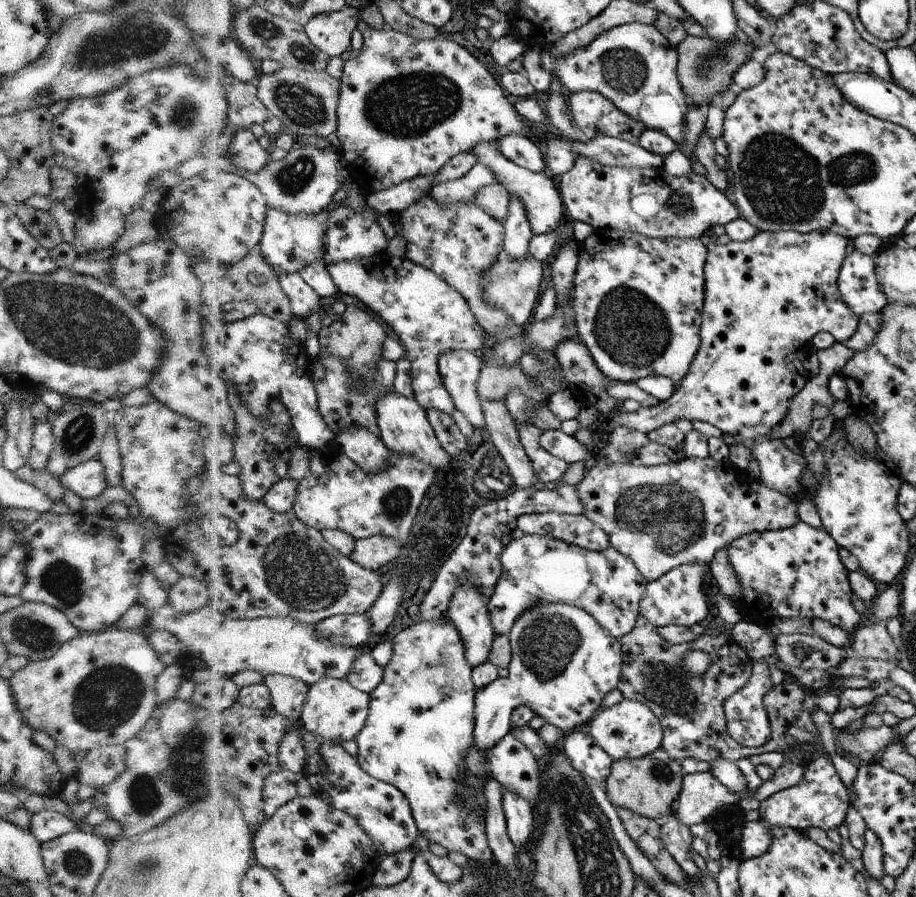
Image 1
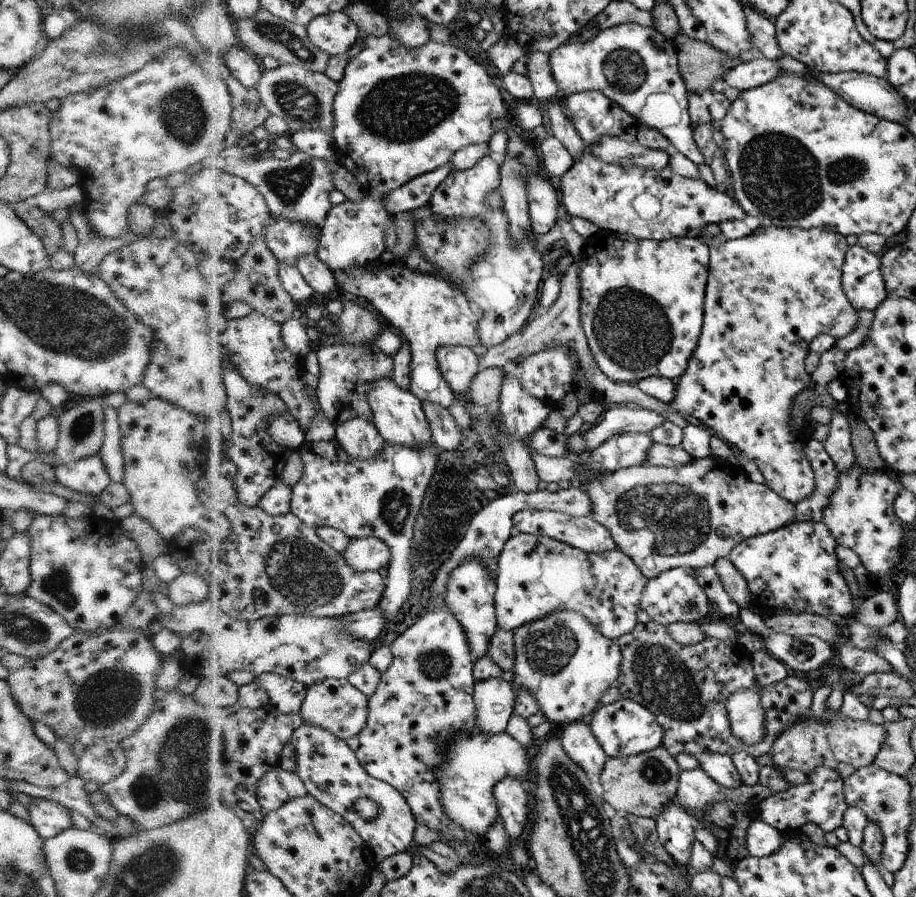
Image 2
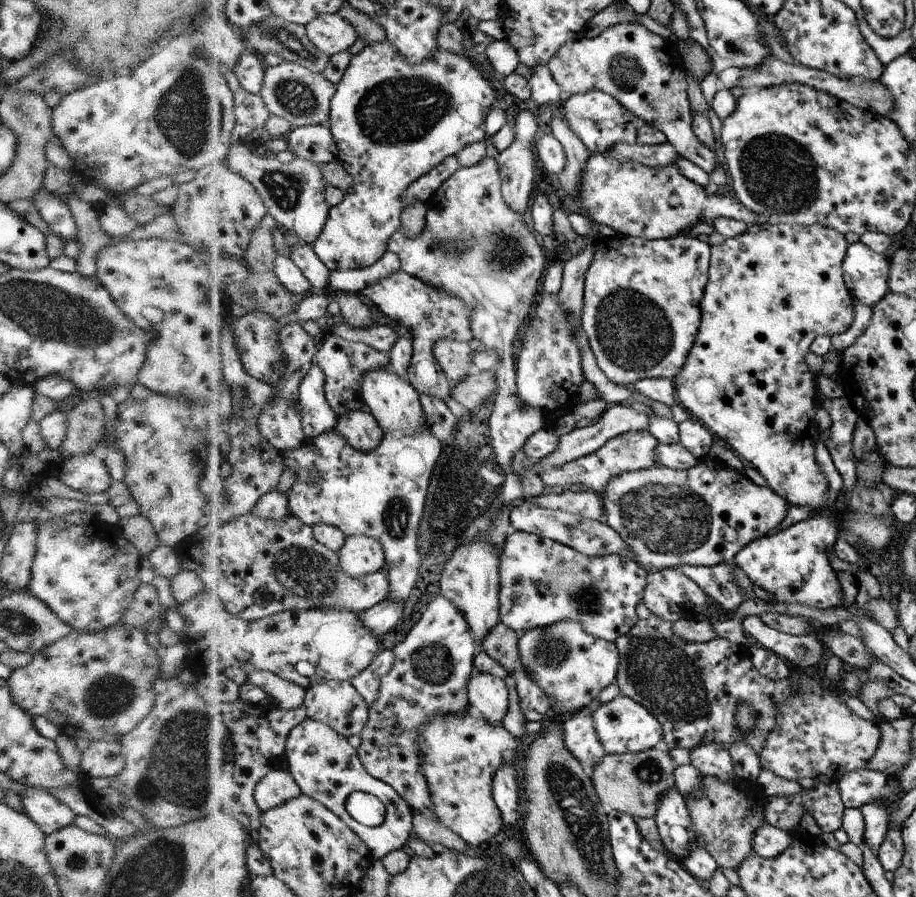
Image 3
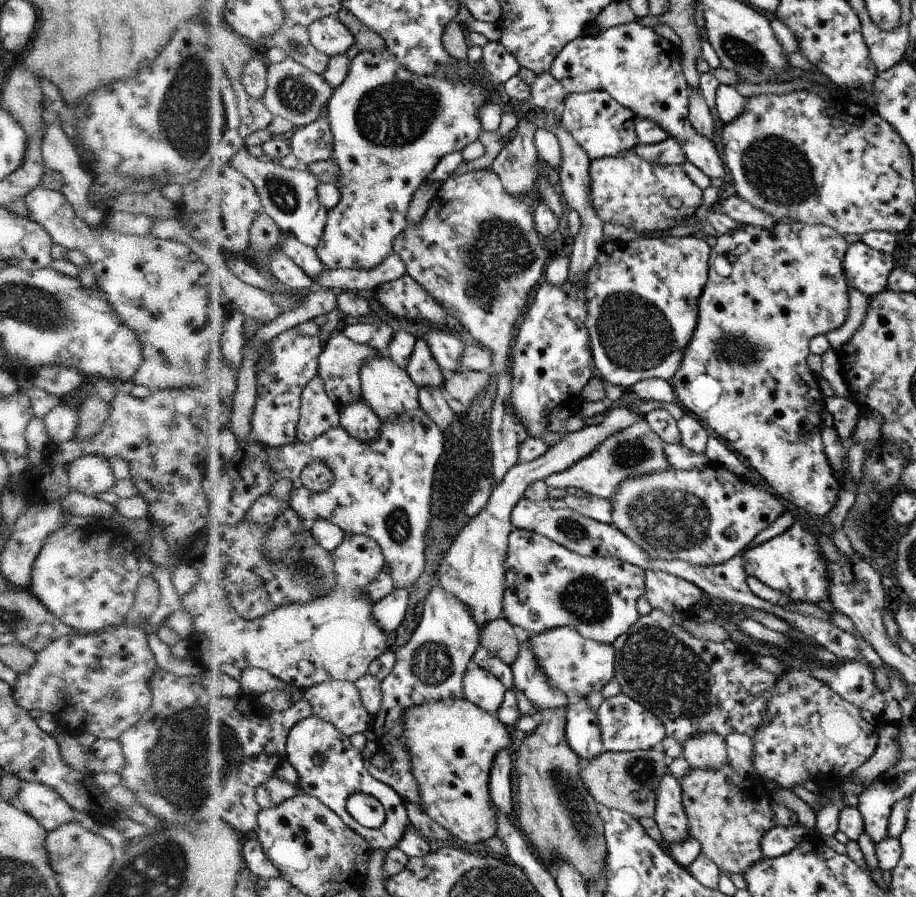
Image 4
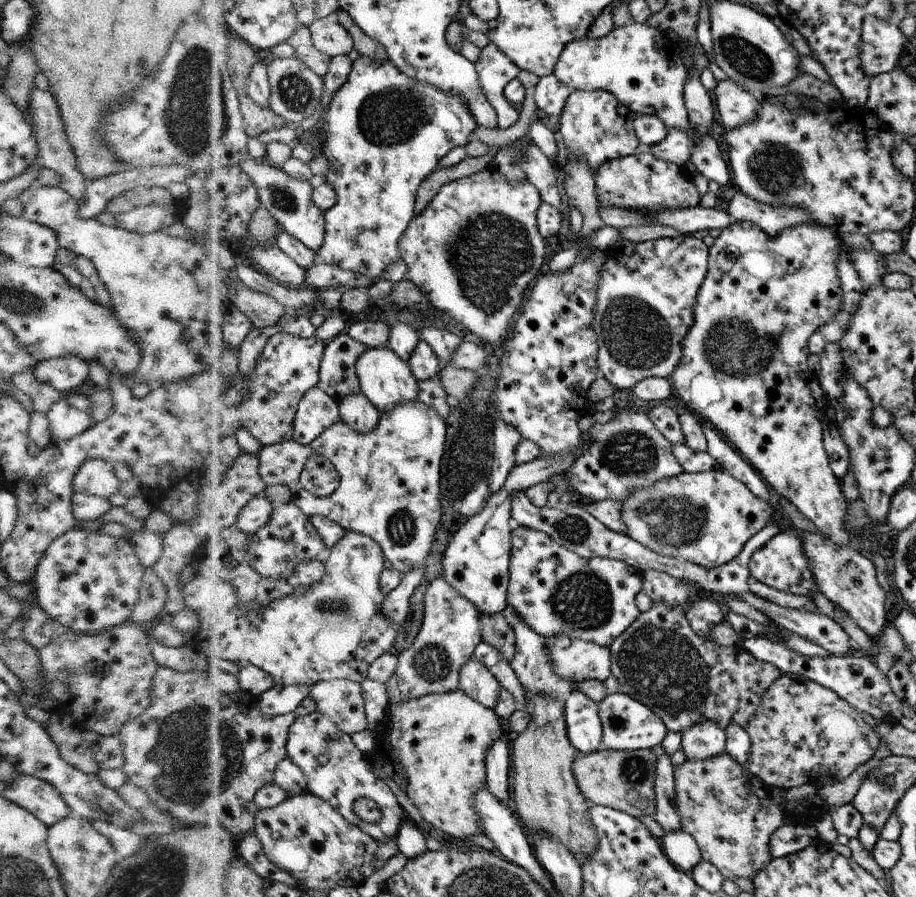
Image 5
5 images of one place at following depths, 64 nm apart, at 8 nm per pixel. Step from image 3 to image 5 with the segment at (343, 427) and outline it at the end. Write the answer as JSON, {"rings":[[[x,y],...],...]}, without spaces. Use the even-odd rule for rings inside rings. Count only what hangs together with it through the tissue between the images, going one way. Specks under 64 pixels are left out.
{"rings":[[[364,392],[350,395],[340,404],[343,421],[354,430],[371,433],[378,428],[383,414]]]}

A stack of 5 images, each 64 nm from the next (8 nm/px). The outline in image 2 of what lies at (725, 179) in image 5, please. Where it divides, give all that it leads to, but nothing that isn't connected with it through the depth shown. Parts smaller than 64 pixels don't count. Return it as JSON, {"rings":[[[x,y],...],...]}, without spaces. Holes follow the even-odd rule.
{"rings":[[[624,23],[604,29],[586,42],[568,42],[566,45],[561,45],[549,54],[549,63],[559,90],[565,92],[566,96],[582,91],[602,91],[603,95],[613,99],[626,112],[635,115],[640,120],[641,126],[658,129],[671,142],[672,151],[681,152],[695,165],[699,165],[705,163],[705,156],[693,137],[689,115],[690,92],[682,78],[677,49],[673,38],[666,38],[654,27]]]}

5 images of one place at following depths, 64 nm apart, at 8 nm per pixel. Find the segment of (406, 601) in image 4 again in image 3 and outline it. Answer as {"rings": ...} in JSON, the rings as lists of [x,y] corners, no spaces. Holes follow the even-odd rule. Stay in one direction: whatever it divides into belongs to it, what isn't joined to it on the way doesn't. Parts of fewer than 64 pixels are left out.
{"rings":[[[387,598],[372,609],[362,611],[365,625],[379,637],[388,634],[402,620],[404,602],[406,601],[390,601]]]}

